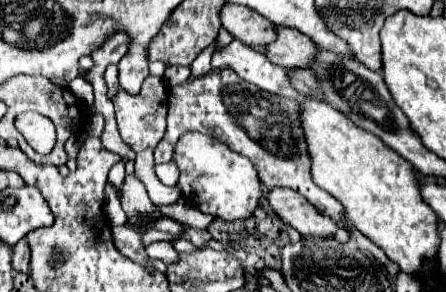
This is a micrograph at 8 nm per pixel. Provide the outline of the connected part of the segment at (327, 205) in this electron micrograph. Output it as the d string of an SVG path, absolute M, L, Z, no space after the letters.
M231 68L215 70L199 78L191 78L185 84L171 88L169 92L169 114L167 114L167 132L165 138L155 148L155 162L169 162L173 154L173 146L179 134L187 130L203 132L223 144L237 154L247 156L257 168L259 180L267 186L287 186L299 190L321 214L333 218L339 226L343 218L343 206L325 190L313 184L309 174L309 156L303 142L301 122L297 116L297 102L289 98L281 98L275 94L267 94L257 86L243 82Z

